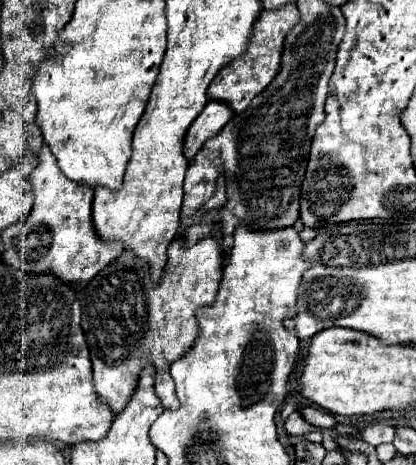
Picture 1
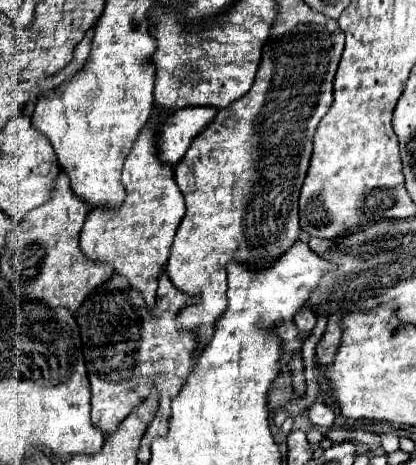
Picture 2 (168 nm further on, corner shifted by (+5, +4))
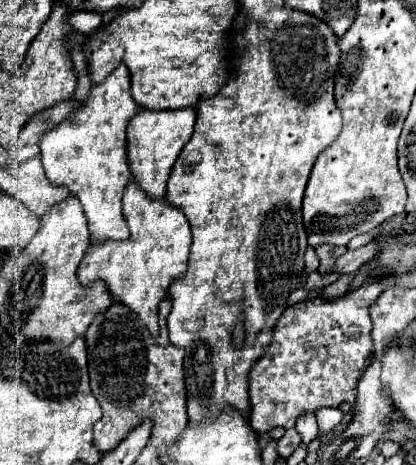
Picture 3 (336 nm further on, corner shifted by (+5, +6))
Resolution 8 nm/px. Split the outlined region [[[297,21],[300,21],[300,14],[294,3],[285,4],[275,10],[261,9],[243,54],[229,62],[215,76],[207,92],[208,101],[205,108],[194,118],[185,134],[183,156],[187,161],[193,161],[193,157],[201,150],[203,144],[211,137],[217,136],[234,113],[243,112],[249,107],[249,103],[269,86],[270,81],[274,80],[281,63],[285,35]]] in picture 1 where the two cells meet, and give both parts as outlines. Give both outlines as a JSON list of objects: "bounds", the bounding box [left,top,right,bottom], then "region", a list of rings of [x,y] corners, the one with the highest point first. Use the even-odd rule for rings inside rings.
[{"bounds":[207,3,300,113],"region":[[[294,3],[275,10],[261,9],[243,54],[224,66],[211,82],[207,92],[208,101],[224,102],[234,113],[243,112],[249,107],[249,103],[274,80],[281,63],[285,35],[297,21],[300,21],[300,14]]]},{"bounds":[183,101,234,161],"region":[[[207,101],[203,111],[194,118],[185,134],[183,156],[187,161],[193,161],[193,157],[201,150],[203,144],[211,137],[217,136],[232,116],[234,112],[224,102]]]}]

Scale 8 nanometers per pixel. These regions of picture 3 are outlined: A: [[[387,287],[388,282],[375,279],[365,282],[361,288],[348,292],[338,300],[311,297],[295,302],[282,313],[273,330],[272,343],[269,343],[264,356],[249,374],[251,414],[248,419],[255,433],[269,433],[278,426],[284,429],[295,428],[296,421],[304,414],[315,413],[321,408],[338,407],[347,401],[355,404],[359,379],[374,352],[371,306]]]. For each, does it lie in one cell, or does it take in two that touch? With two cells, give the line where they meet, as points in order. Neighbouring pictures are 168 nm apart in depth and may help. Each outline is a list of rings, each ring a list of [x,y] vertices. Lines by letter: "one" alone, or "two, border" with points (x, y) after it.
A: one

